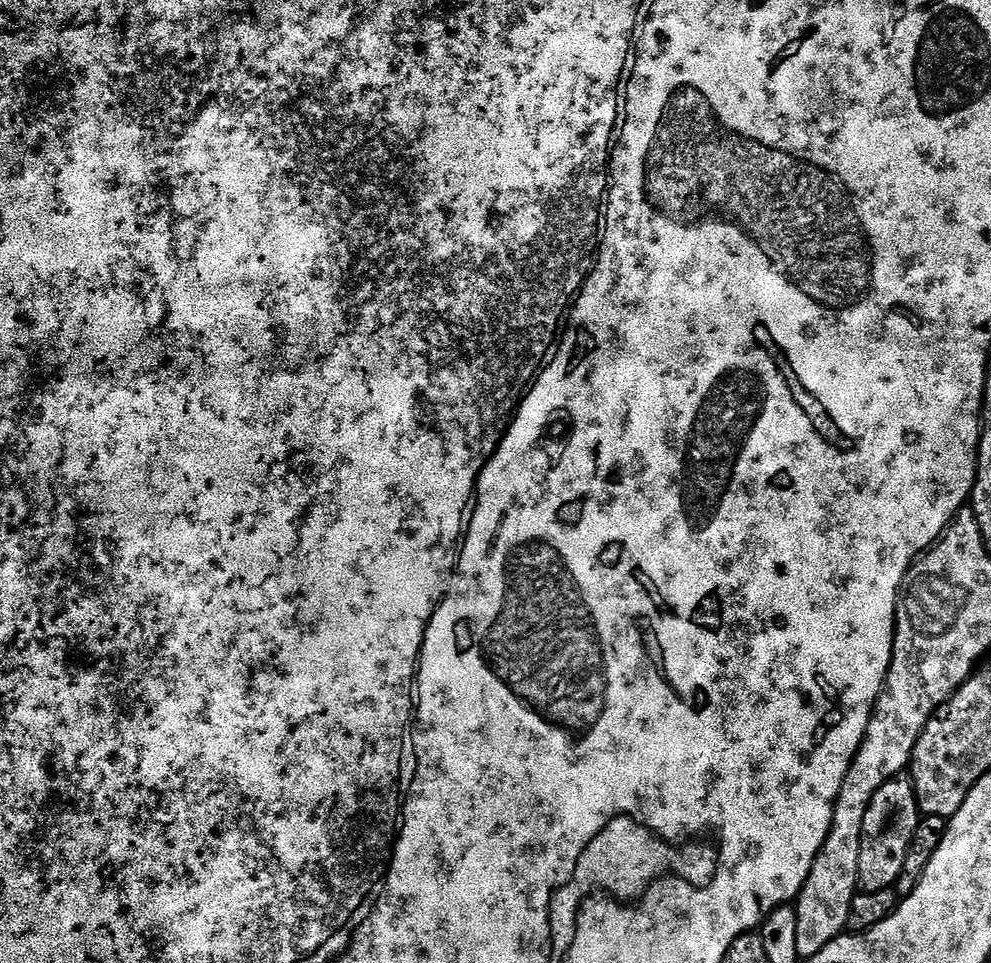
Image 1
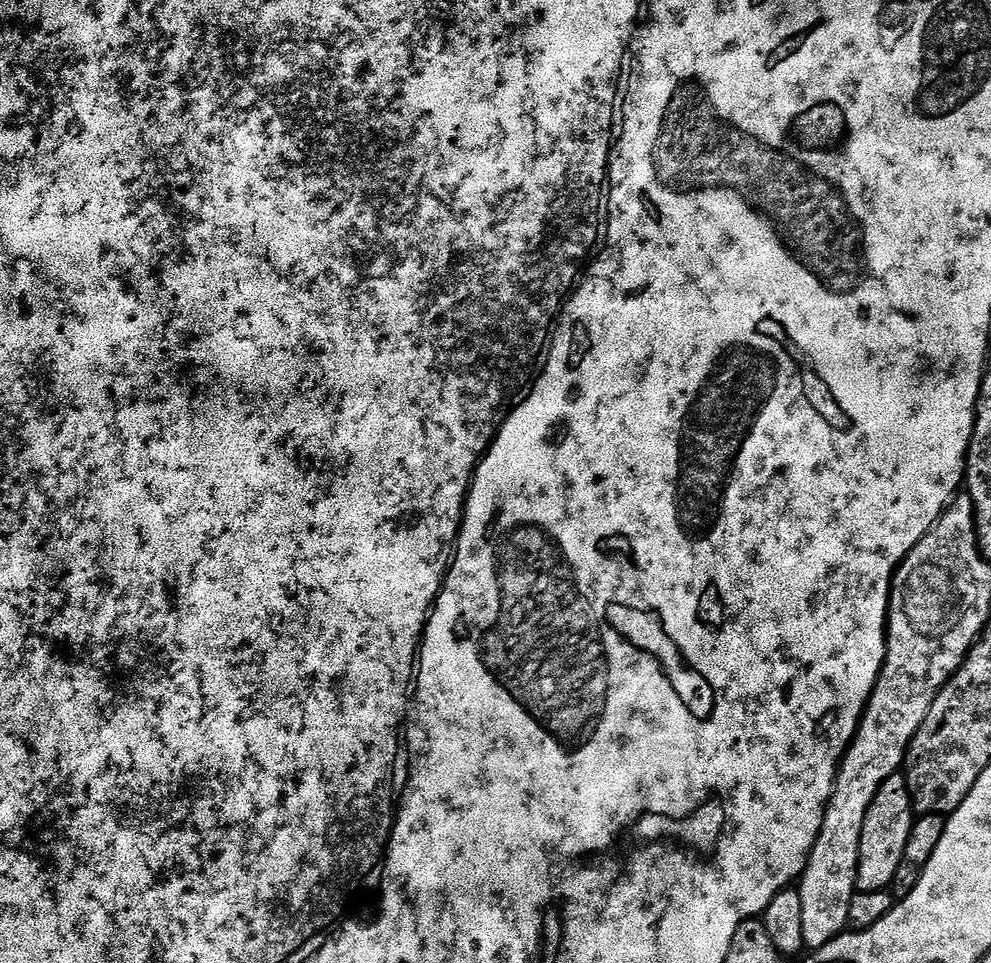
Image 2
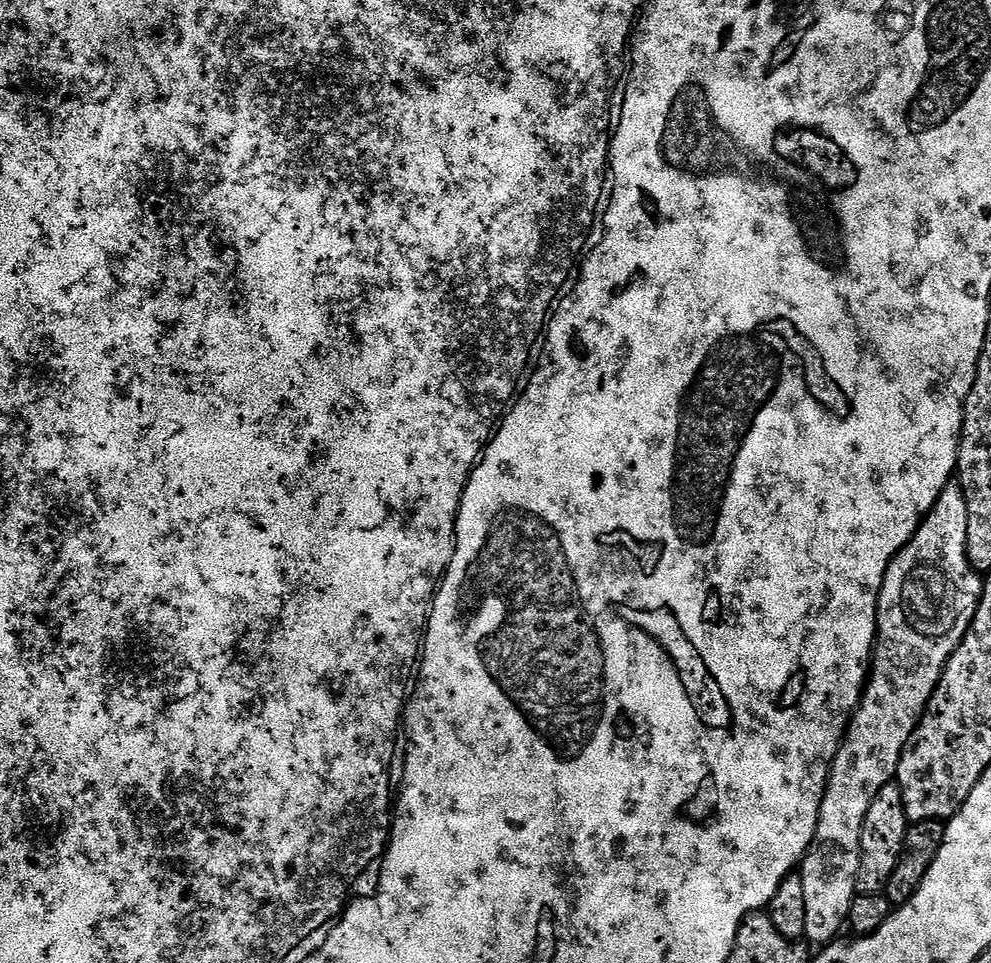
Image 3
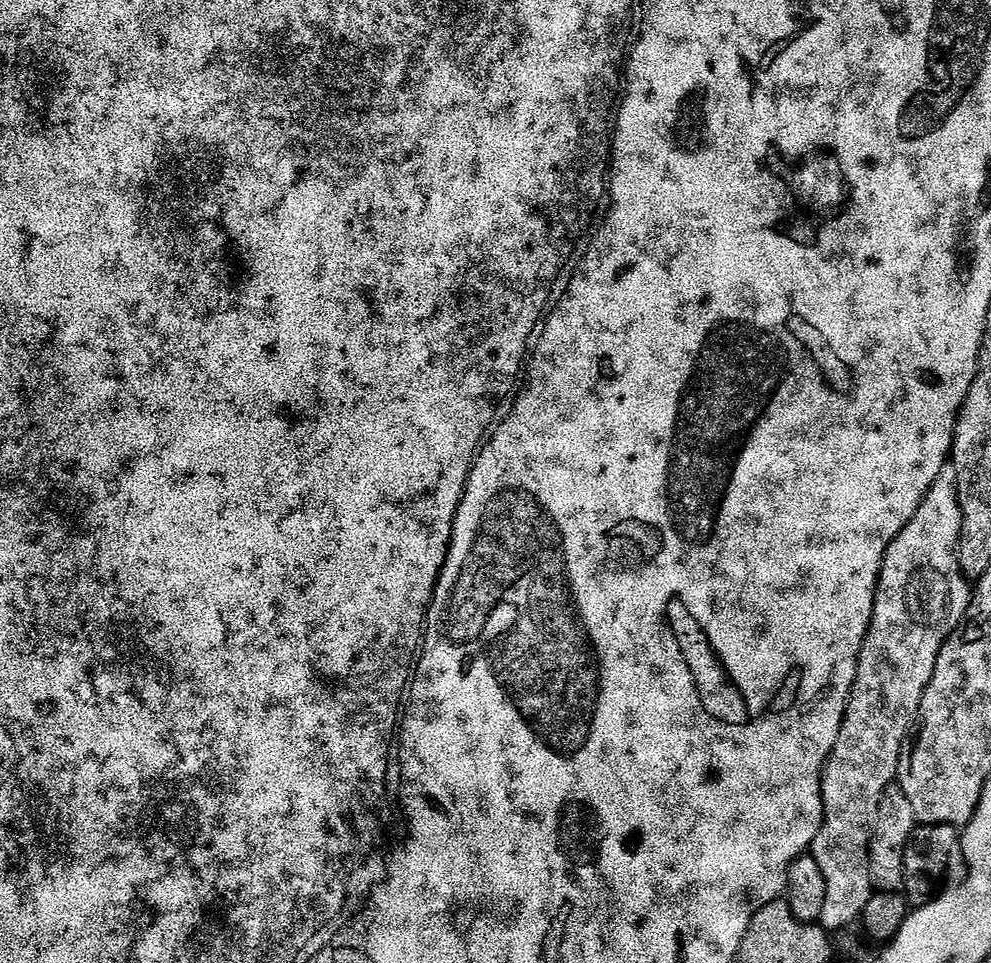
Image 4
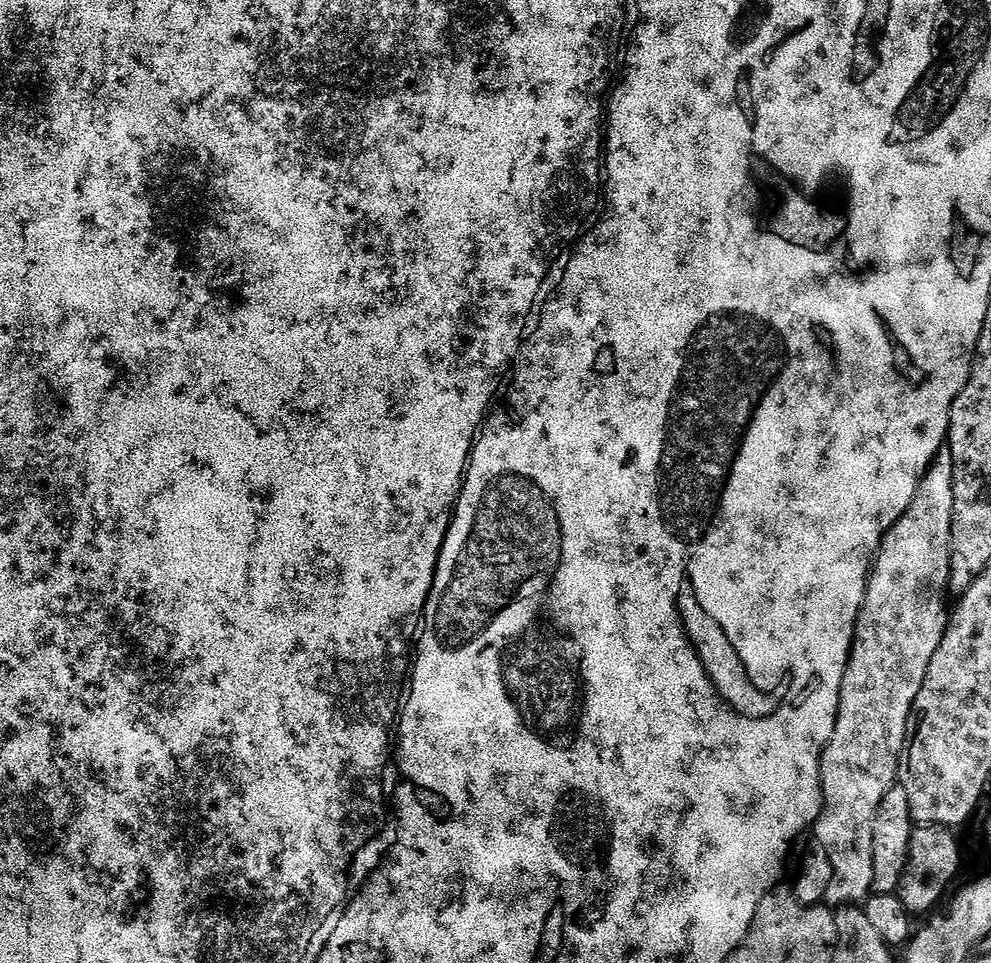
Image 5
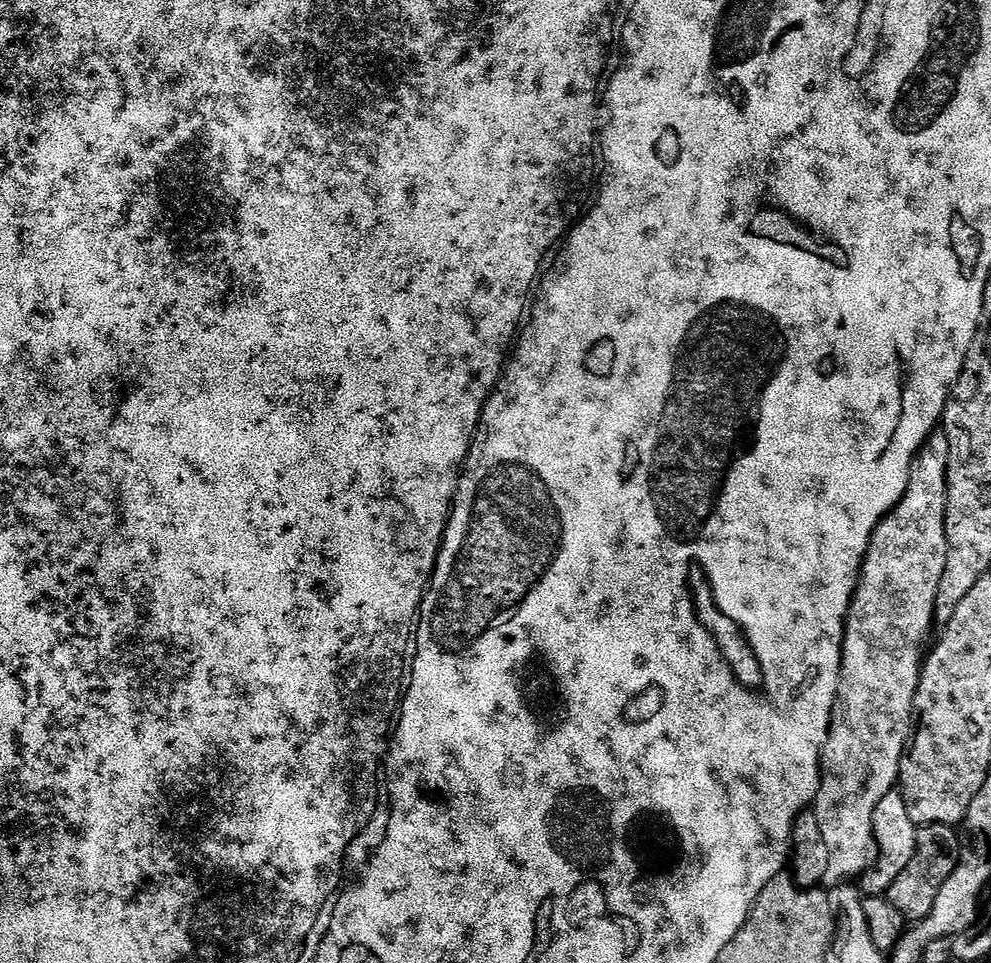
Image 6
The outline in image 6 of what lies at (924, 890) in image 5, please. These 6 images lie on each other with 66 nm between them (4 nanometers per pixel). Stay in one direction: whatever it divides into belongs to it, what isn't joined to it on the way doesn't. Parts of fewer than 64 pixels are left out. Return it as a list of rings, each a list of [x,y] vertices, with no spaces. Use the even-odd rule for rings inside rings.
[[[926,824],[916,829],[916,849],[914,858],[898,878],[887,885],[886,898],[904,916],[905,921],[924,920],[934,910],[934,902],[938,898],[938,890],[954,874],[960,861],[960,833],[951,824]]]

